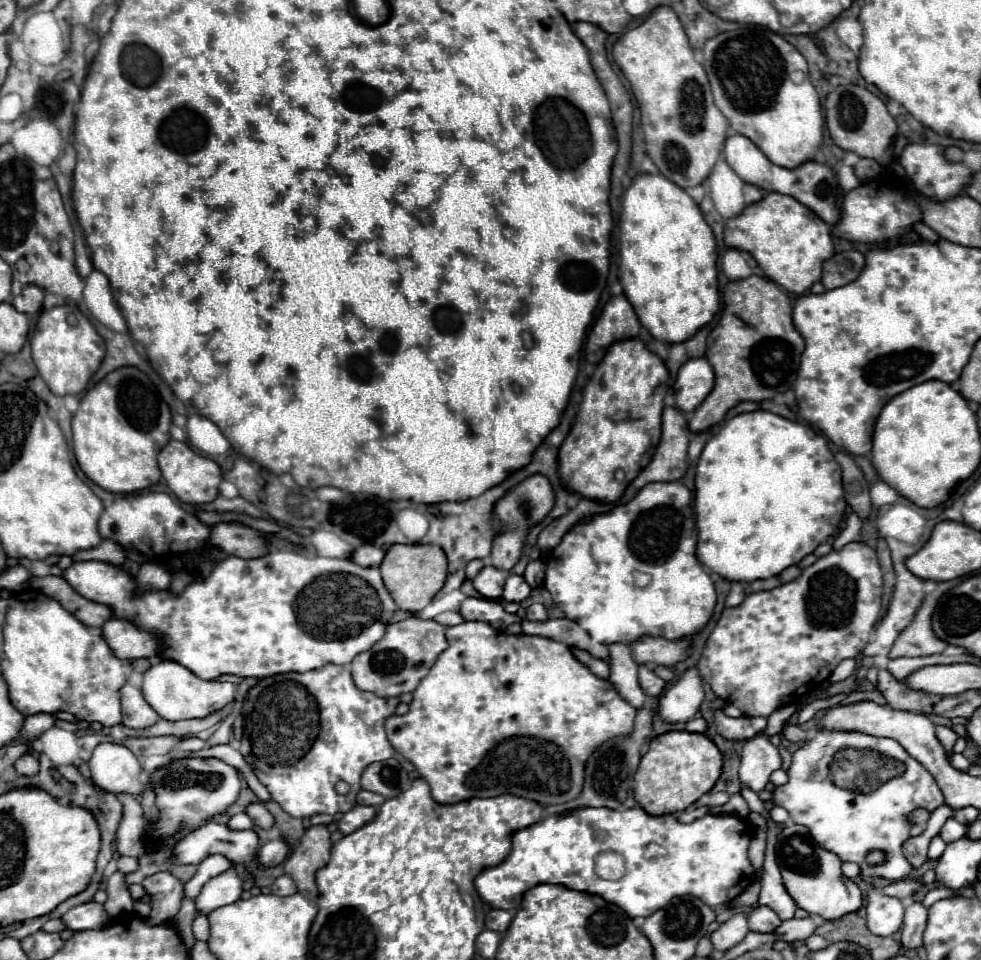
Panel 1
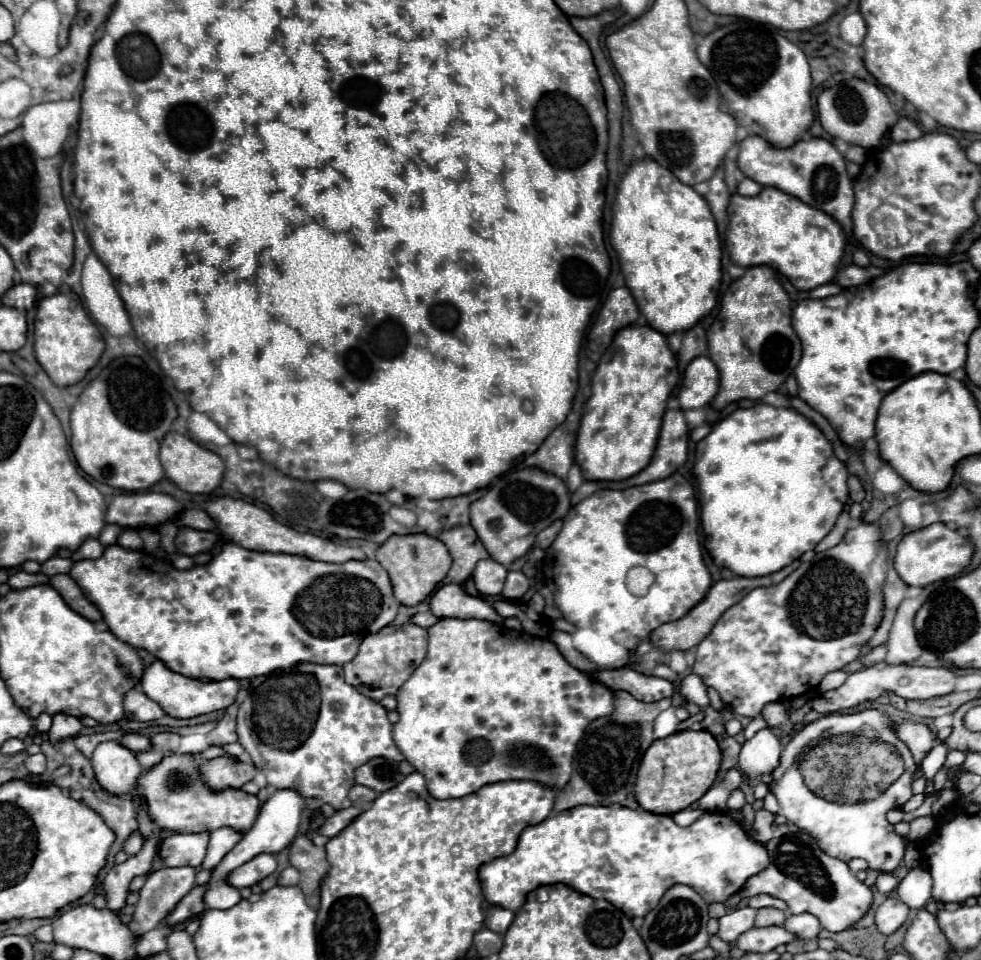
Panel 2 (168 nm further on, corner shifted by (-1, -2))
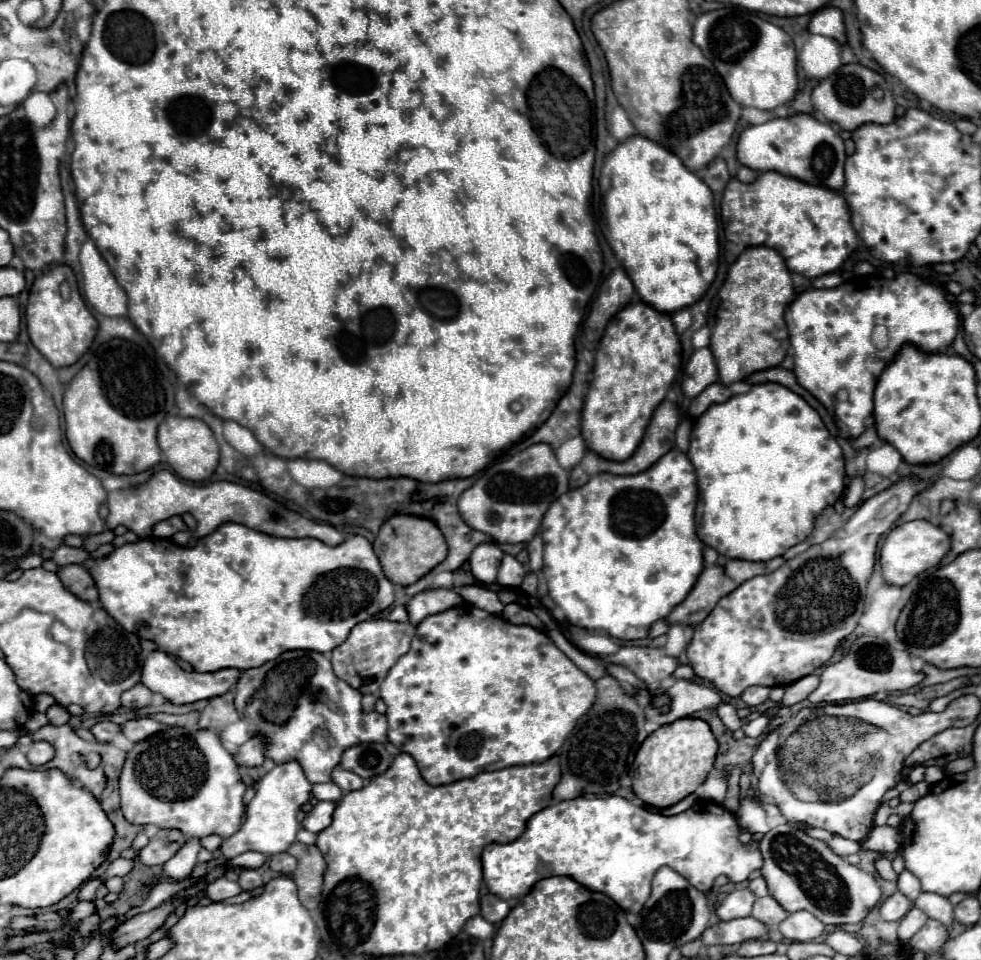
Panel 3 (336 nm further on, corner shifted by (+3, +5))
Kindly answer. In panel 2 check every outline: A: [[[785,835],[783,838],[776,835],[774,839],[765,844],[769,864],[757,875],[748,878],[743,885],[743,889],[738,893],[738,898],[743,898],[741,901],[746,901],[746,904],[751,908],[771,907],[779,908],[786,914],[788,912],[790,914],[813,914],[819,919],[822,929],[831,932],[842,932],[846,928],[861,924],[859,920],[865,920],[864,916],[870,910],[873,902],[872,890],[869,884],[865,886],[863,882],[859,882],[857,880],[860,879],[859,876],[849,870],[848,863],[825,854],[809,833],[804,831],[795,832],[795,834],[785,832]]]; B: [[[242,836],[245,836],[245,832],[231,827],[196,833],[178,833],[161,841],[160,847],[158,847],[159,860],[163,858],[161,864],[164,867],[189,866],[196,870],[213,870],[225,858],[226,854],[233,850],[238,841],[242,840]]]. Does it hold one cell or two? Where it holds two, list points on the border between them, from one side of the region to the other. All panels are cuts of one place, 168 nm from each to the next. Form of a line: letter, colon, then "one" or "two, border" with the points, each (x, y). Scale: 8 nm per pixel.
A: two, border (745, 900), (757, 893), (769, 893), (782, 899), (789, 911)
B: two, border (210, 831), (206, 852), (199, 868)

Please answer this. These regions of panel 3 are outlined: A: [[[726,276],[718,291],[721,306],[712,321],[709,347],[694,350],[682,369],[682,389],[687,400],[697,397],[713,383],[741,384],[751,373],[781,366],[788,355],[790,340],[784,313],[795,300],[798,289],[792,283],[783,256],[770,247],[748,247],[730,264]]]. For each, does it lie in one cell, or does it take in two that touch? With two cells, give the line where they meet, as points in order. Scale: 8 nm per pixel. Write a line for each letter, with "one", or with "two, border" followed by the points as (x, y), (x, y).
A: two, border (709, 347), (715, 364), (720, 381)

